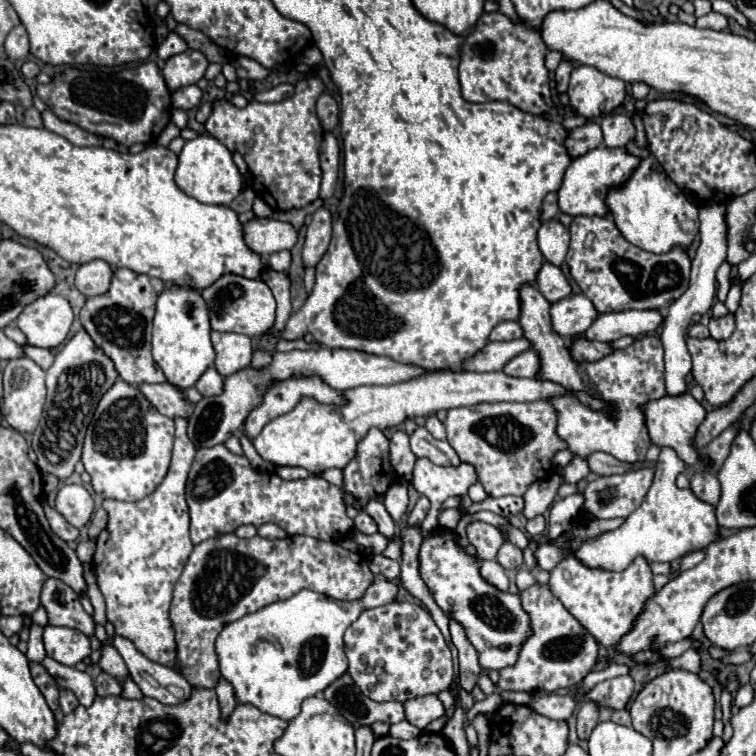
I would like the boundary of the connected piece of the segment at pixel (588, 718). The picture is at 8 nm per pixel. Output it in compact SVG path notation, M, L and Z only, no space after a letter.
M587 700L577 714L577 734L579 734L579 738L583 738L583 740L589 738L591 730L597 724L597 716L599 716L599 704L595 700Z

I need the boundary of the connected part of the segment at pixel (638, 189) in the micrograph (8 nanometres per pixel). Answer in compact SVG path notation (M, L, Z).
M653 156L643 158L621 188L611 188L607 192L605 204L621 236L653 254L665 254L673 246L687 248L699 232L697 206L689 202L687 196L683 196L683 192L669 180L669 176L665 176L665 170Z

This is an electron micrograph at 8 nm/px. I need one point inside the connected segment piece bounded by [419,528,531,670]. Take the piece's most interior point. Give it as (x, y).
(491, 617)

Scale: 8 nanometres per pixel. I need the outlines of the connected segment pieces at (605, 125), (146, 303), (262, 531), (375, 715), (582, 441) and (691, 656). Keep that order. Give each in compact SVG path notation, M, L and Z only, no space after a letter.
M613 112L603 118L601 130L605 136L605 146L609 148L623 148L627 142L635 138L635 126L627 114Z
M117 270L111 280L109 292L101 296L87 298L81 308L83 328L89 332L93 342L105 350L105 354L115 362L119 376L127 384L143 382L167 382L165 374L157 370L157 364L151 356L151 322L155 314L157 296L163 292L165 284L159 278L133 274L131 270Z
M263 524L263 526L259 526L257 528L257 534L259 536L263 536L263 538L283 538L283 536L287 536L285 534L285 530L283 528L279 528L279 526L275 526L275 524Z
M343 674L333 684L329 684L325 688L323 696L355 728L357 726L369 726L377 720L393 724L393 722L401 722L405 718L401 702L393 702L393 700L391 702L375 702L375 700L369 700L357 688L357 684L353 682L353 678L349 674Z
M523 284L519 288L519 302L521 302L521 314L519 314L519 324L525 332L525 338L533 344L533 348L541 356L541 380L551 380L567 390L585 390L593 396L599 396L615 406L611 412L603 410L591 410L583 406L575 396L559 396L553 398L551 404L555 406L559 414L559 426L557 432L559 436L569 444L569 450L573 452L573 464L569 468L563 468L559 476L567 484L577 484L583 478L591 474L587 456L593 452L607 452L615 456L617 460L623 462L641 462L645 460L645 454L651 446L641 404L649 400L657 400L665 394L665 368L663 368L663 344L657 336L643 336L637 338L629 348L625 350L615 350L609 356L591 362L591 364L577 364L567 348L567 342L551 330L551 318L549 318L549 302L541 296L541 292L533 284Z
M685 652L683 656L669 660L669 668L683 668L689 672L699 672L699 666L701 666L701 660L697 652Z

